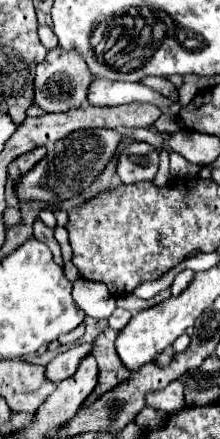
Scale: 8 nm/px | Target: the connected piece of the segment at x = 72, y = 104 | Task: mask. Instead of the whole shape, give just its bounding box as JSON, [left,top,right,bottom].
[35,48,91,112]

